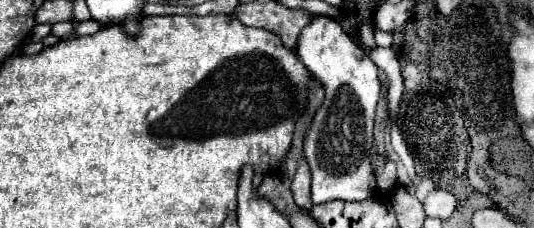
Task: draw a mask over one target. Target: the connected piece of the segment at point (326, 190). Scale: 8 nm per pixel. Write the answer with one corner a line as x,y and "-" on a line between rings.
313,16
311,22
301,30
297,40
297,54
311,74
325,86
325,102
313,118
313,124
305,138
305,158
311,168
311,202
323,204
329,200
365,200
375,190
375,174
371,172
369,154
375,150
373,144
373,120
375,106
379,100
381,82
377,78
377,66
363,54
353,38
329,16

